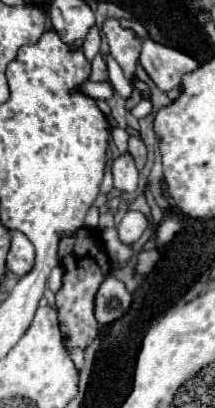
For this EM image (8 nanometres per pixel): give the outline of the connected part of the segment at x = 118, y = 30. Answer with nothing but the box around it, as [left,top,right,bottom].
[103,20,147,94]

